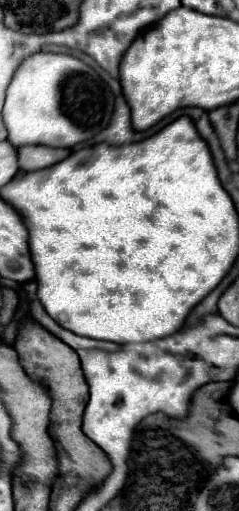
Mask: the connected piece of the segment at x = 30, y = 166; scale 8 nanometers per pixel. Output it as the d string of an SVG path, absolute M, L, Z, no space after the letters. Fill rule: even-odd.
M22 146L22 148L18 148L18 162L20 162L20 170L32 172L32 170L42 170L56 162L62 162L68 154L70 154L70 150L66 150L66 148Z

